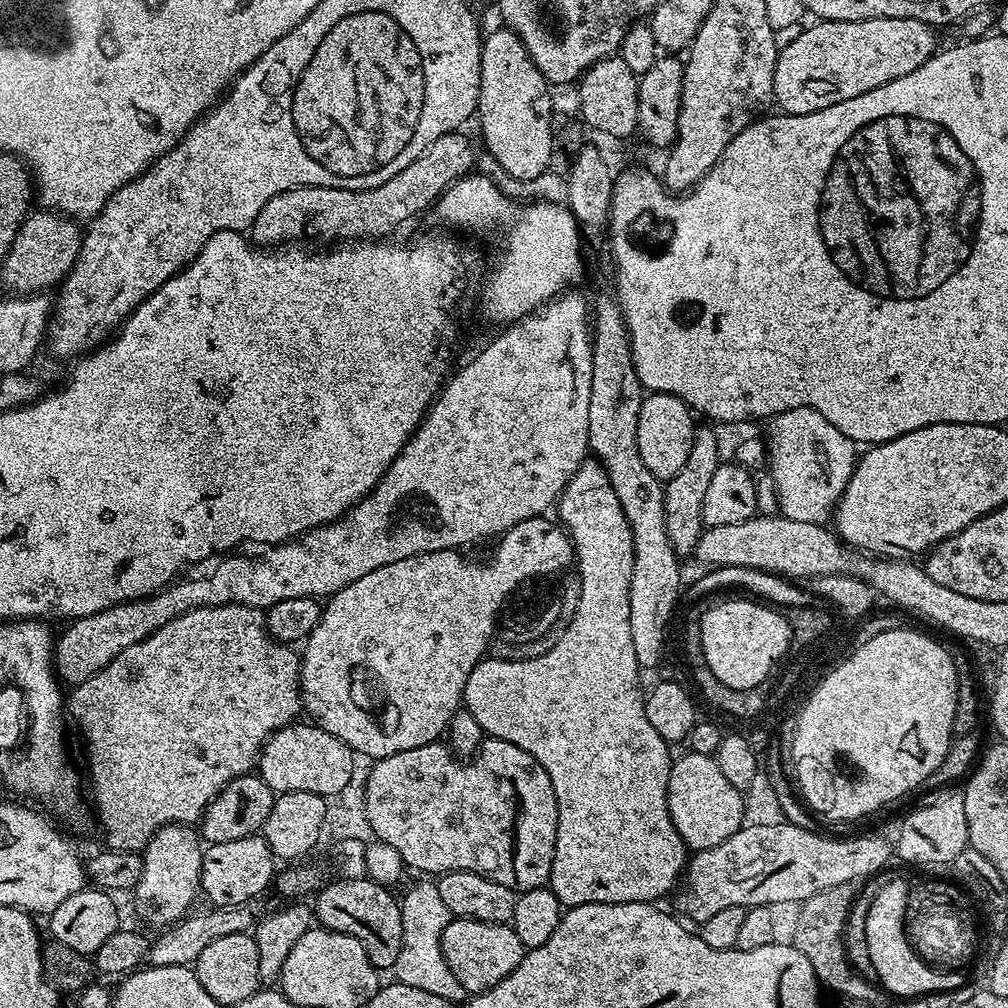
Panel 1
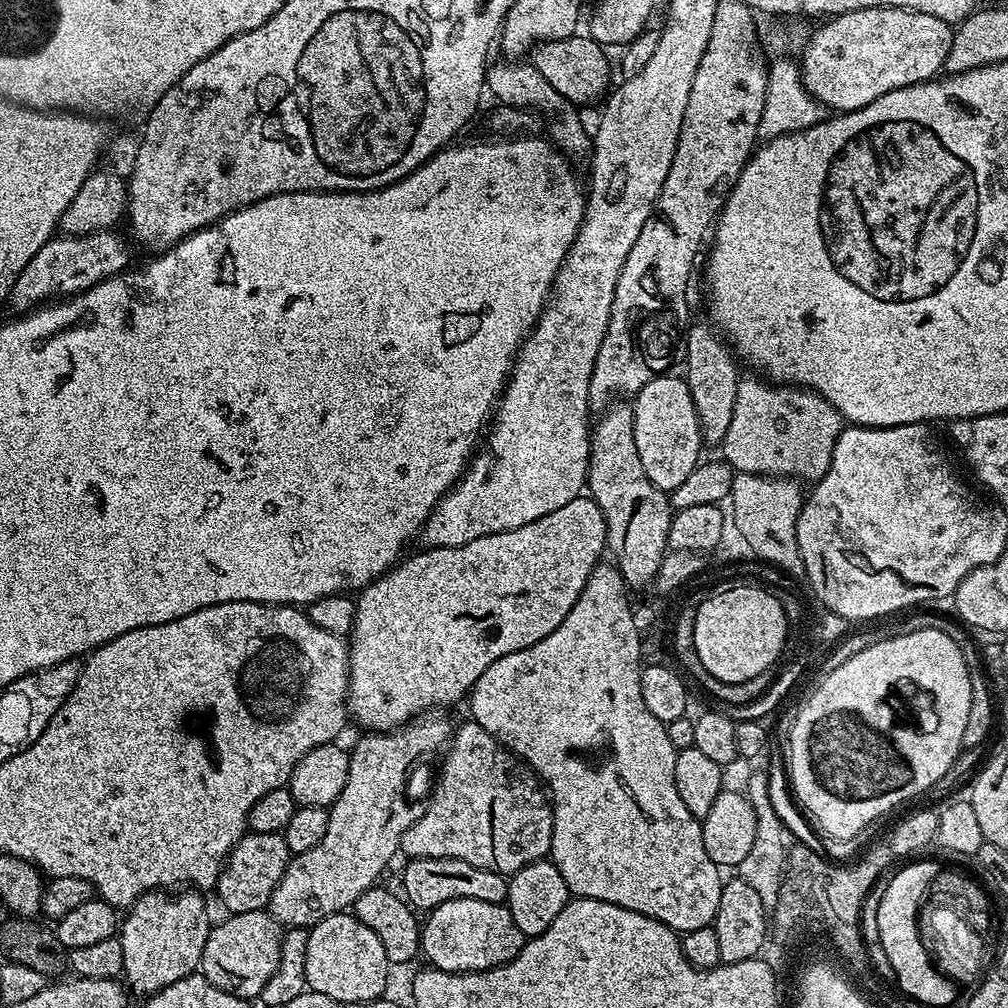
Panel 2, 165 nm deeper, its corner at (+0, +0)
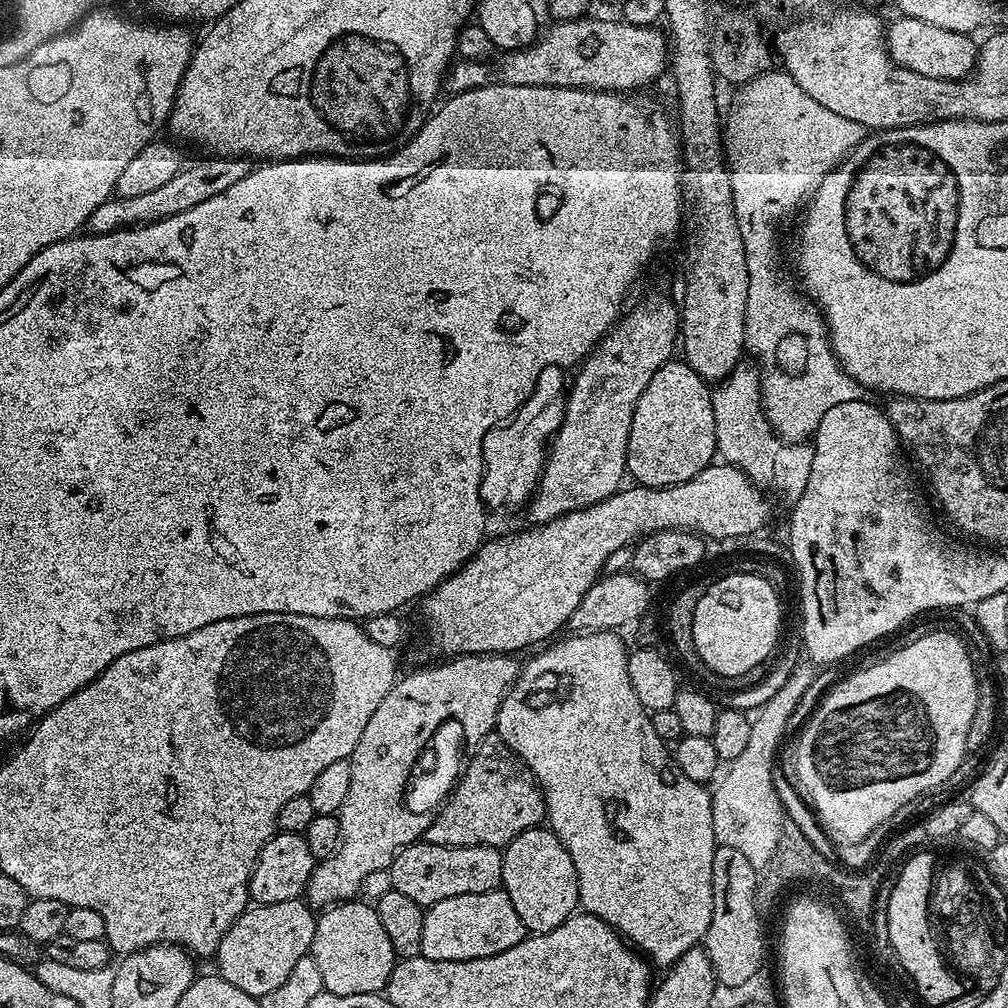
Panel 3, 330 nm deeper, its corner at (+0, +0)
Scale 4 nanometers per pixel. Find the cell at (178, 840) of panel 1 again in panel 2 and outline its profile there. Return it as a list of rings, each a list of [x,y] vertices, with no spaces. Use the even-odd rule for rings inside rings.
[[[164,890],[145,892],[127,909],[125,916],[128,917],[119,921],[118,938],[122,942],[123,979],[135,995],[137,992],[140,998],[153,996],[158,990],[170,986],[170,982],[178,982],[178,978],[191,976],[199,969],[202,950],[206,950],[206,938],[213,925],[213,921],[208,920],[208,912],[204,909],[204,900],[200,896],[203,895],[196,890],[180,890],[175,894]]]

